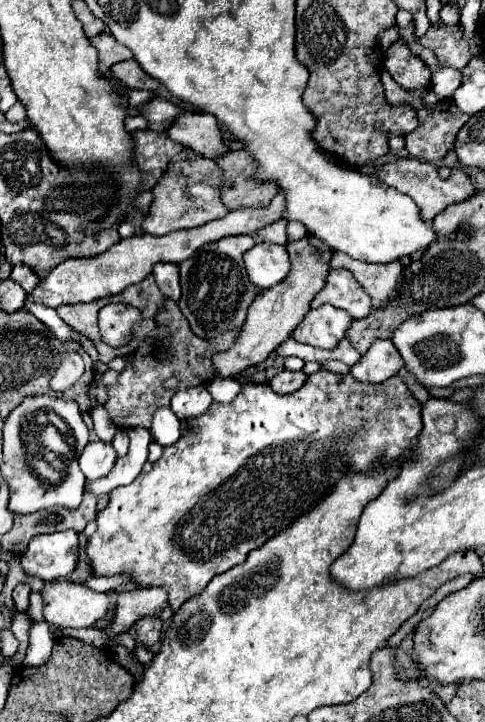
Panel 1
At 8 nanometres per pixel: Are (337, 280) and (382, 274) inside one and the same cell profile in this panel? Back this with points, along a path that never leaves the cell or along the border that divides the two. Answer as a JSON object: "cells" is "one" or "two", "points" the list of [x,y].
{"cells":"two","points":[[330,270],[347,269],[349,272],[352,272],[358,283],[364,287],[366,293],[371,297],[373,308]]}

